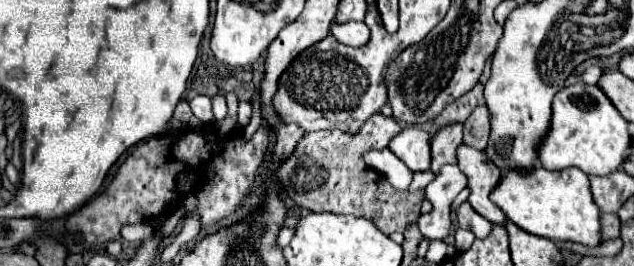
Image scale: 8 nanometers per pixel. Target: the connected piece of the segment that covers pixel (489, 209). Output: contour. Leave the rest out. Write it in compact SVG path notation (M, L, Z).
M462 145L458 151L458 165L468 177L468 189L470 189L468 201L474 207L474 211L486 217L494 225L504 225L508 217L502 213L500 207L496 207L490 201L490 193L500 181L498 167L494 167L494 163L488 163L484 151L466 145Z

